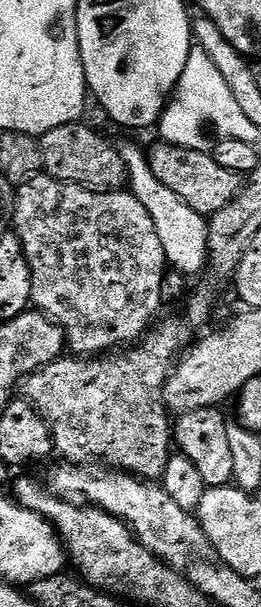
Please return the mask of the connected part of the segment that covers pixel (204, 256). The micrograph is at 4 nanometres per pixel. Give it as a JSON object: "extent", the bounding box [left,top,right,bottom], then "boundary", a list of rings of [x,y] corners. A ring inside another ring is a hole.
{"extent":[120,146,210,276],"boundary":[[[136,146],[123,147],[120,155],[128,169],[130,193],[140,201],[142,208],[146,208],[146,212],[150,212],[150,220],[154,220],[158,240],[162,240],[167,265],[185,276],[202,273],[204,266],[206,270],[210,262],[208,218],[194,212],[194,208],[190,208],[178,196],[174,196],[174,192],[170,192],[170,188],[166,188],[166,184],[162,184],[162,180],[154,176],[148,163],[147,153],[143,149],[140,151]]]}

